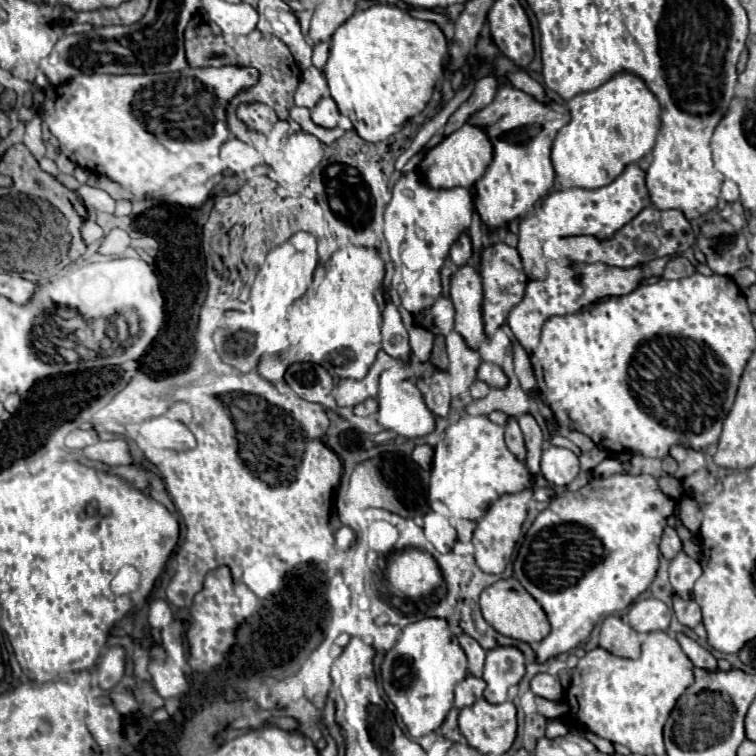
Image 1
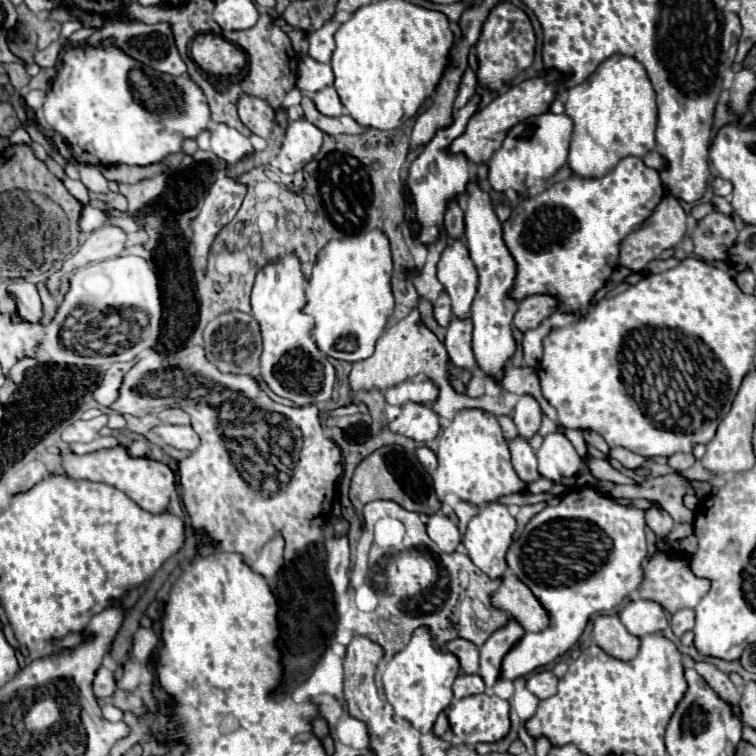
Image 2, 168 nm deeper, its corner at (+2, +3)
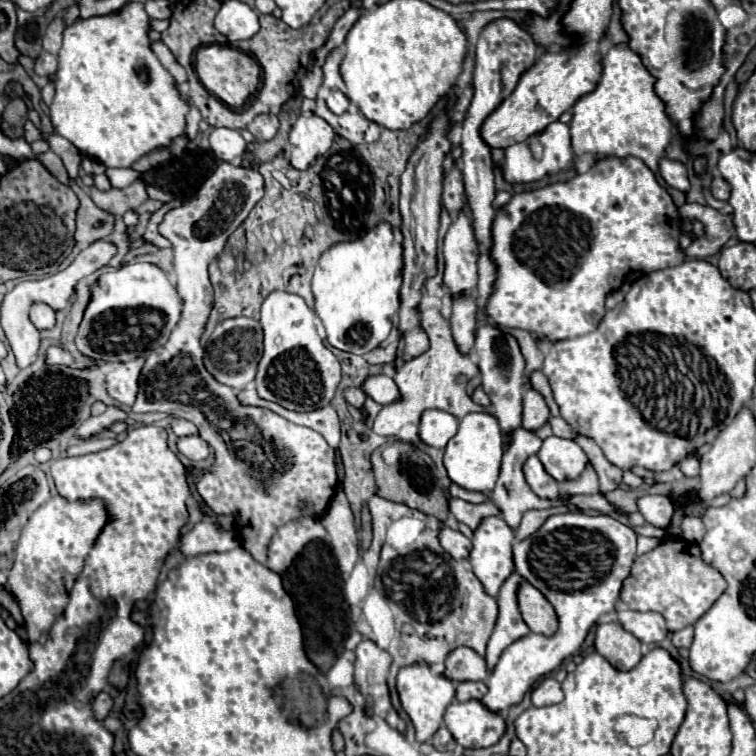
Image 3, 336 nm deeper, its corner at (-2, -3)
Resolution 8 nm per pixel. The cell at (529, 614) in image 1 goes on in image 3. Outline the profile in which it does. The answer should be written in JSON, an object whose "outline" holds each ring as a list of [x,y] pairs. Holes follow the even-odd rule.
{"outline":[[[523,583],[519,587],[517,597],[519,597],[519,609],[523,615],[523,621],[533,633],[553,635],[557,631],[559,627],[557,613],[553,605],[545,599],[545,595],[541,595],[541,591],[537,591],[531,583]]]}

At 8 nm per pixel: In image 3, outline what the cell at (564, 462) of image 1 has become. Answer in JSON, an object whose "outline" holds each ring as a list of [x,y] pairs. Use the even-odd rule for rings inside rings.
{"outline":[[[555,435],[543,441],[537,457],[543,463],[545,471],[557,481],[577,479],[589,463],[585,451],[575,441]]]}

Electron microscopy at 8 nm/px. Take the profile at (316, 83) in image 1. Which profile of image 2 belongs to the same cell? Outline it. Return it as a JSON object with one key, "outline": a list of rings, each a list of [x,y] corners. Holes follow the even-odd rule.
{"outline":[[[305,55],[301,59],[299,71],[297,71],[297,87],[301,89],[301,93],[315,93],[329,85],[333,85],[331,65],[313,61],[311,57]]]}

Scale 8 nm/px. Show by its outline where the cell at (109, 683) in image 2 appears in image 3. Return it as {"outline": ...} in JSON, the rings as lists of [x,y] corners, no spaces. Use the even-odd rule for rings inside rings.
{"outline":[[[99,693],[99,695],[95,697],[95,701],[93,701],[93,713],[95,713],[95,719],[103,721],[103,719],[109,715],[111,707],[113,707],[113,699],[111,699],[107,693]]]}

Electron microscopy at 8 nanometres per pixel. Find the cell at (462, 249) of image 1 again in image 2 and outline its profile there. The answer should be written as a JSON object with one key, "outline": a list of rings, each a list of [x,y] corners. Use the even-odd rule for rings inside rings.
{"outline":[[[449,203],[447,205],[443,225],[445,225],[445,233],[447,233],[449,239],[463,239],[465,223],[463,223],[463,209],[459,207],[459,203]]]}

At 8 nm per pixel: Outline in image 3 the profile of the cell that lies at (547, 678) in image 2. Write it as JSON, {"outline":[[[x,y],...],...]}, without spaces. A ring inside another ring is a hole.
{"outline":[[[545,677],[533,691],[531,691],[531,703],[535,707],[547,707],[563,701],[561,685],[553,677]]]}

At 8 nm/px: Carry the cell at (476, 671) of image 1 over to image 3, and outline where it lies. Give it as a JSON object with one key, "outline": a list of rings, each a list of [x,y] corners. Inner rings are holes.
{"outline":[[[457,647],[445,659],[443,675],[455,683],[459,681],[487,681],[489,671],[485,659],[469,647]]]}

